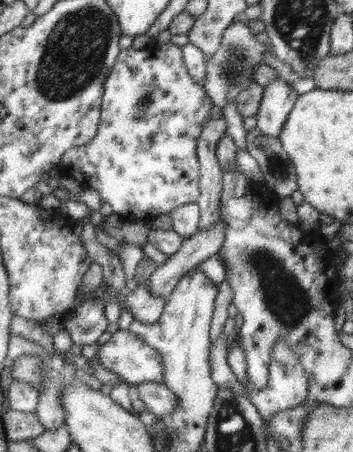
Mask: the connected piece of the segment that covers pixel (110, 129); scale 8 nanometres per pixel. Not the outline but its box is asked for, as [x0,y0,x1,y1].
[57,43,212,222]

